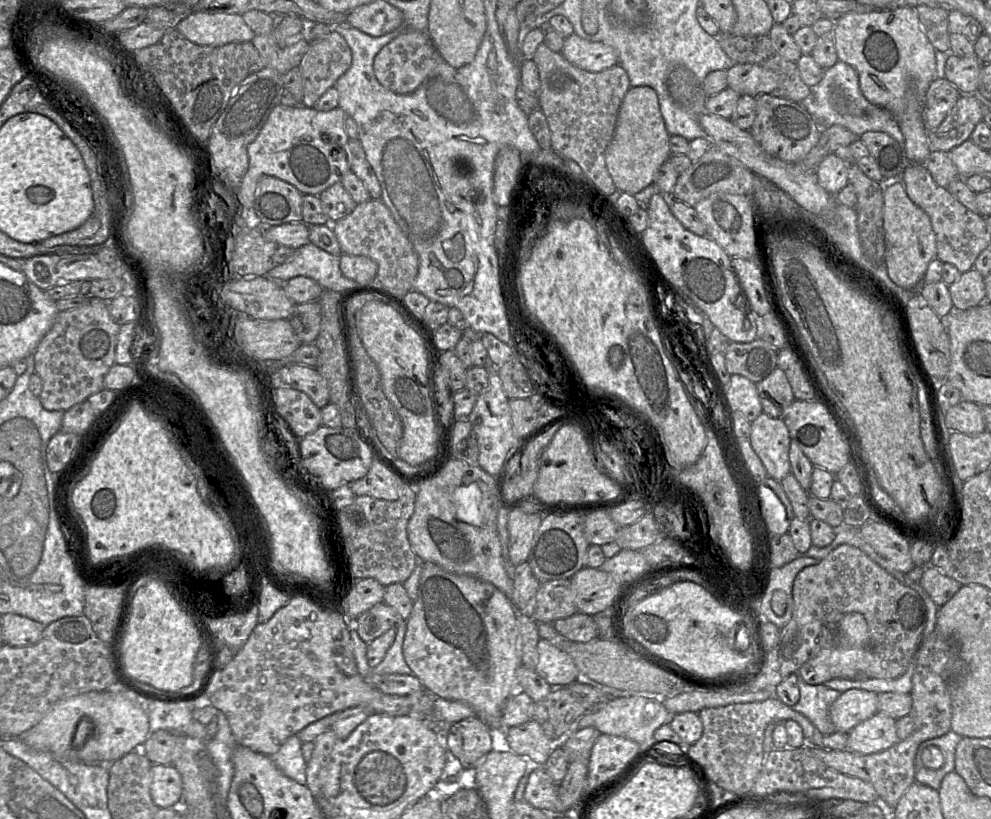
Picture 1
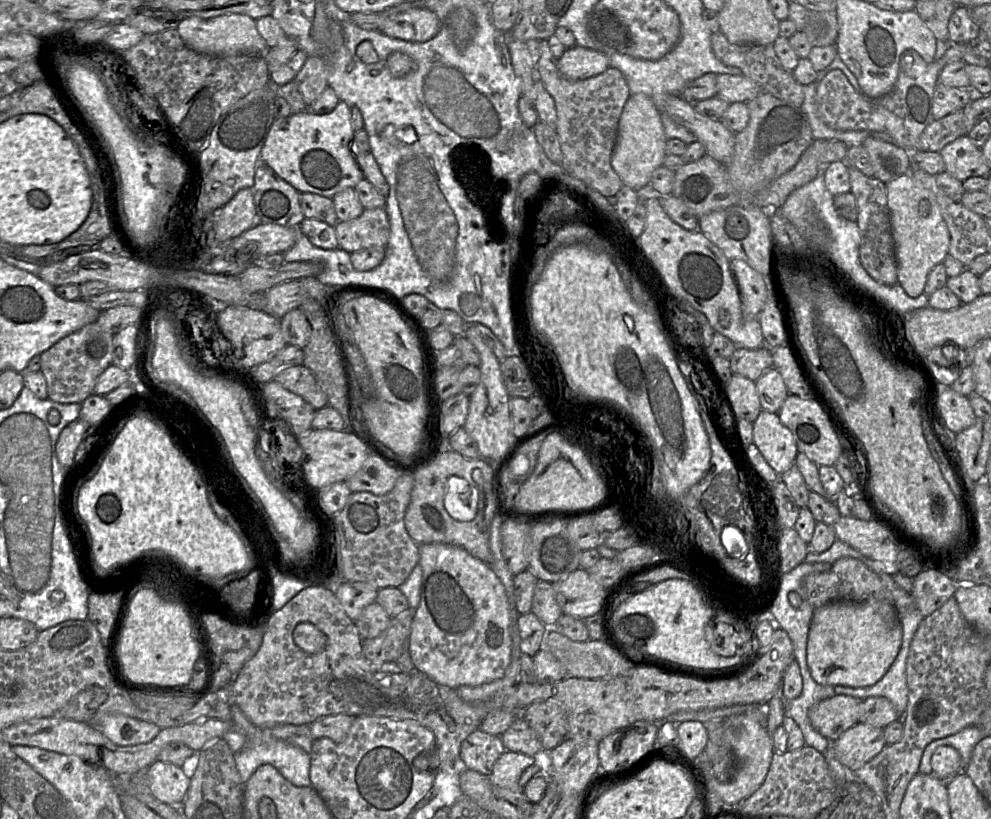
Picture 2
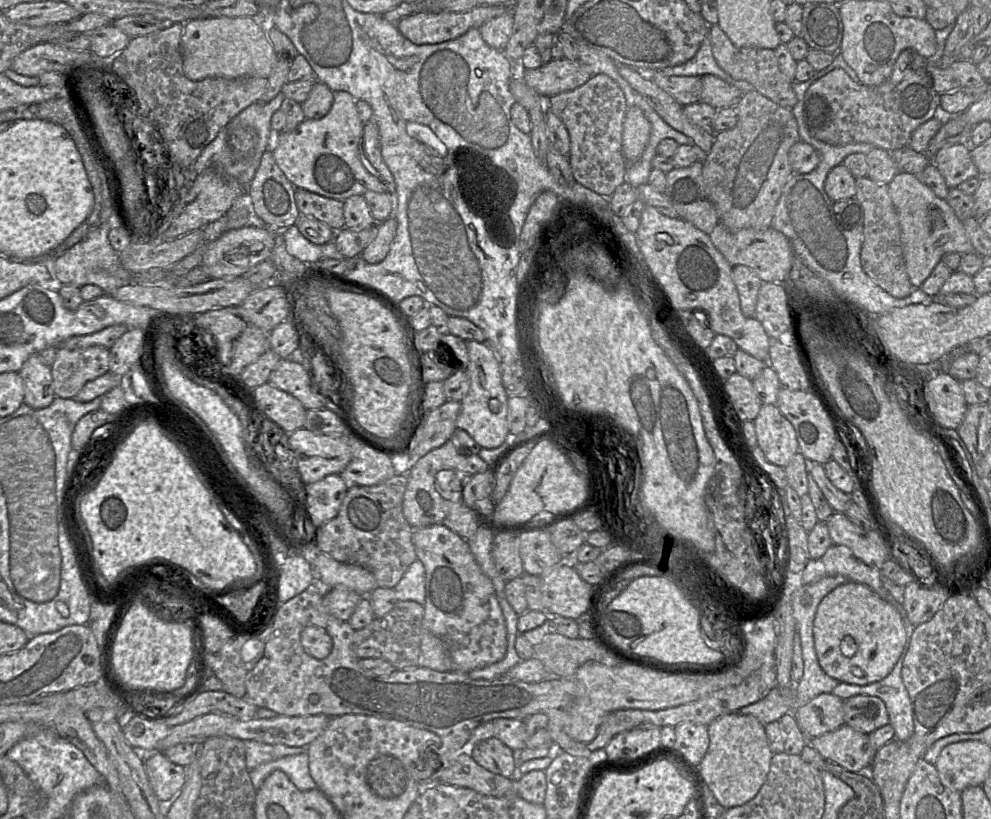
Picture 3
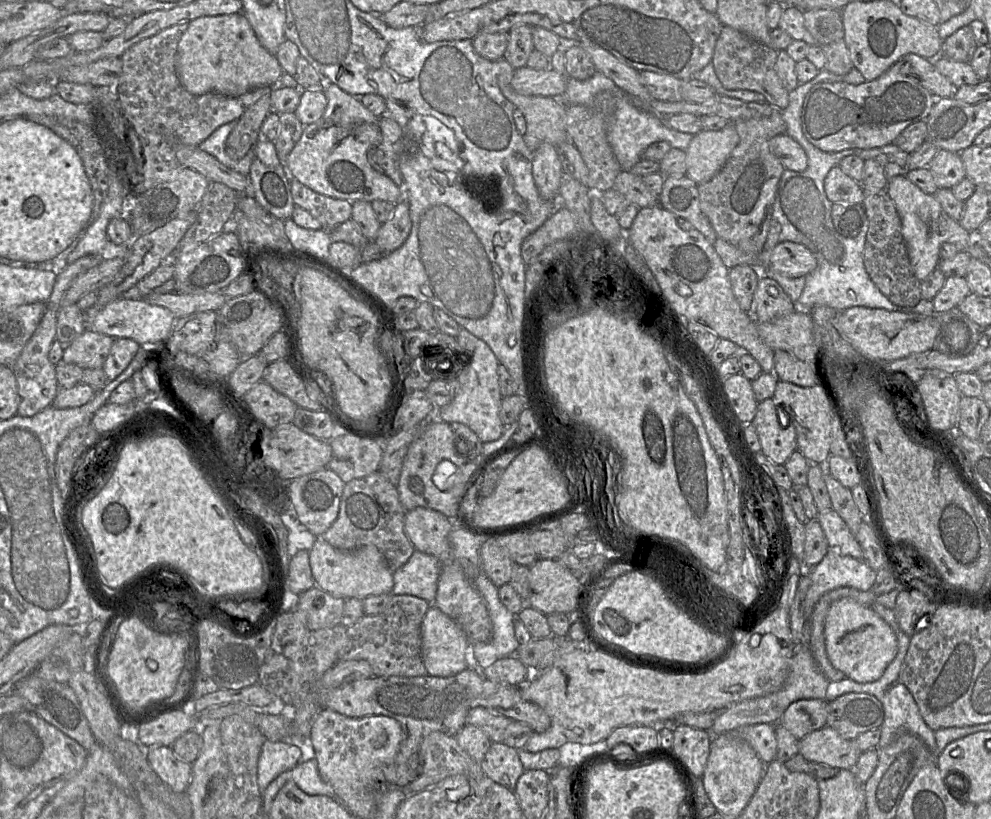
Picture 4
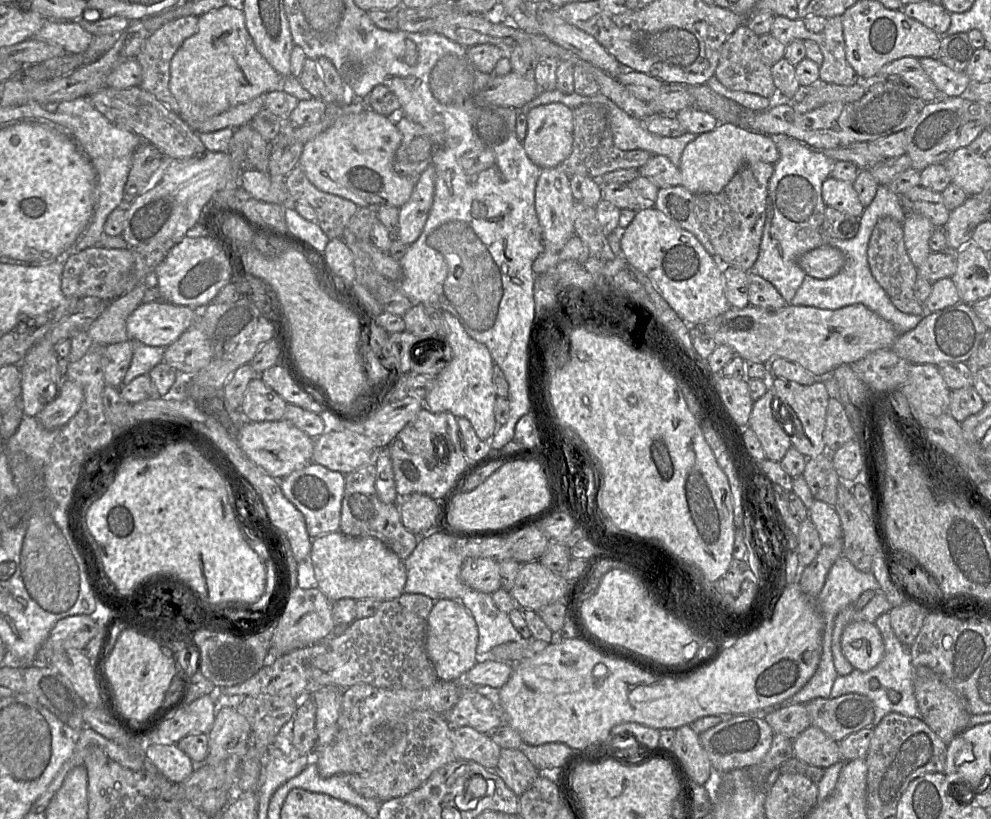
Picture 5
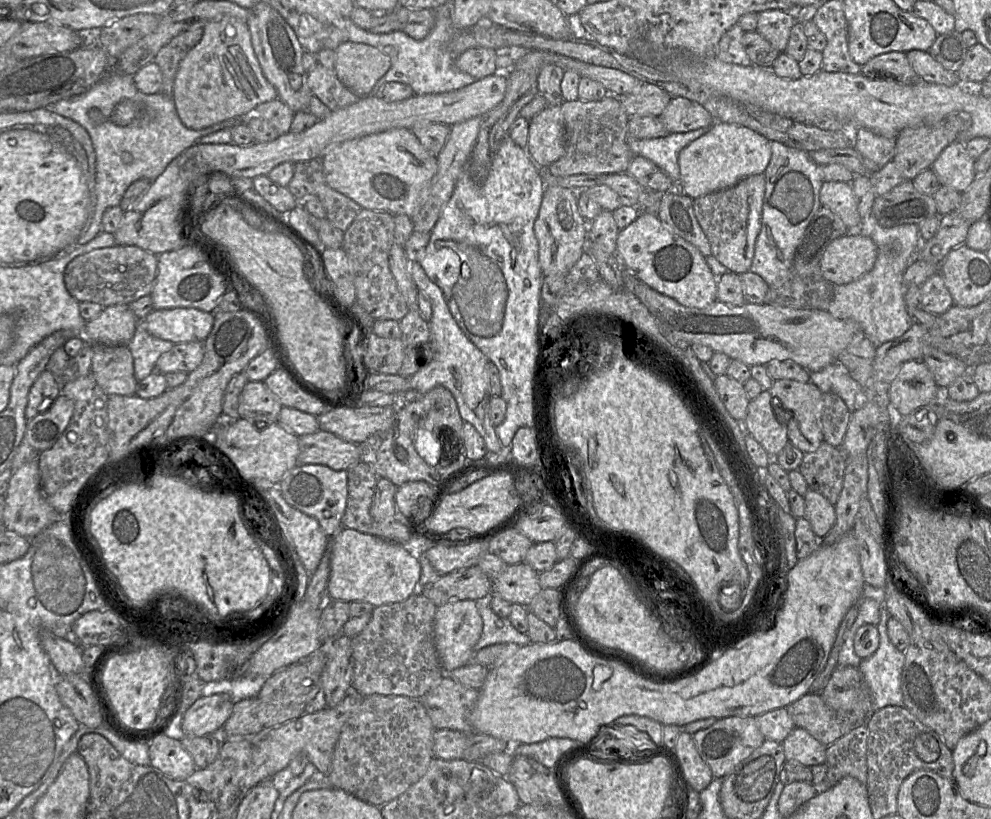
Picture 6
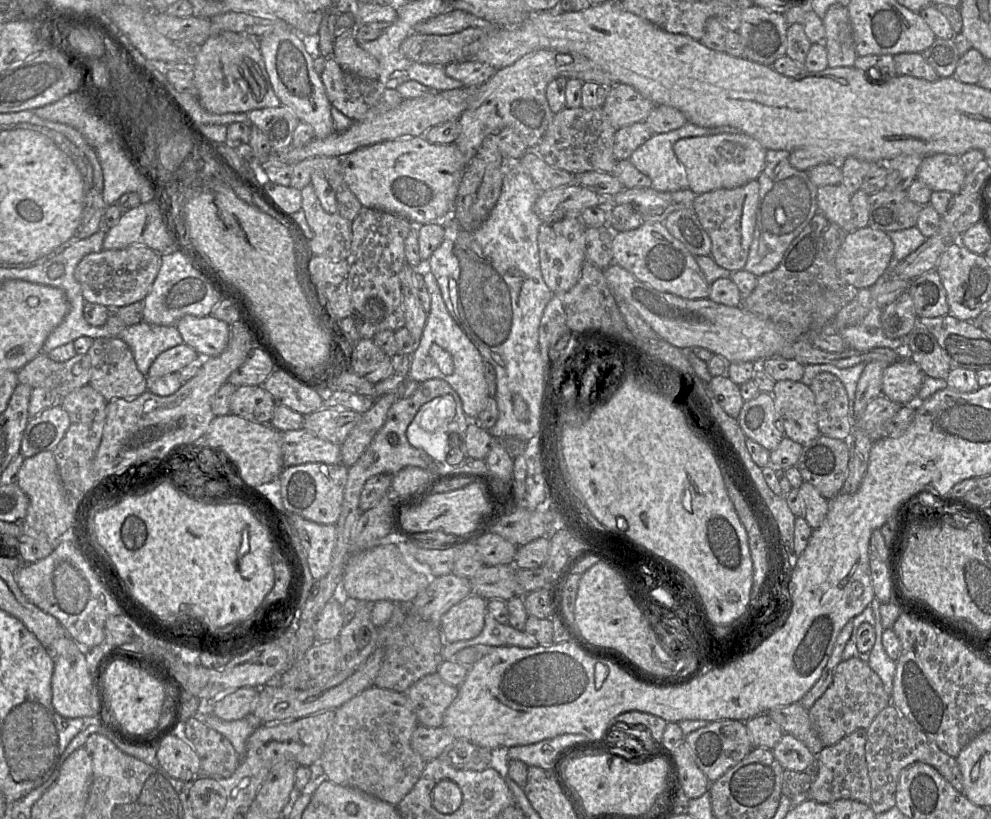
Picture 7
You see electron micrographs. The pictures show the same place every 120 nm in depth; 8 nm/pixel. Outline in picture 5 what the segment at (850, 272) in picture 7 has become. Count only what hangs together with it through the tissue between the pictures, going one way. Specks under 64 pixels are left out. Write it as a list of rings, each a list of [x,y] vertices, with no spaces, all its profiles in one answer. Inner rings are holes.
[[[823,245],[804,253],[798,264],[806,275],[816,279],[828,279],[843,268],[846,258],[838,248]]]

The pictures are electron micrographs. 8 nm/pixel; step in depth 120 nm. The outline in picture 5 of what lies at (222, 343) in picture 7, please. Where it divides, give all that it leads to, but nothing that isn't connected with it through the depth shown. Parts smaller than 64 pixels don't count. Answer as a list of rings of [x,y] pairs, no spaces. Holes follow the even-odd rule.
[[[167,301],[141,303],[127,318],[128,338],[166,348],[196,321],[198,314],[198,309]]]

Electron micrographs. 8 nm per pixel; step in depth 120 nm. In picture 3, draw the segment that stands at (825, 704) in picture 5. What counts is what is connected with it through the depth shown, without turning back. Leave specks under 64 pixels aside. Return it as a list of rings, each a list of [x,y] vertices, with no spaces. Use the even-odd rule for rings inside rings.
[[[855,695],[843,699],[845,724],[869,734],[889,723],[884,702],[876,696]]]

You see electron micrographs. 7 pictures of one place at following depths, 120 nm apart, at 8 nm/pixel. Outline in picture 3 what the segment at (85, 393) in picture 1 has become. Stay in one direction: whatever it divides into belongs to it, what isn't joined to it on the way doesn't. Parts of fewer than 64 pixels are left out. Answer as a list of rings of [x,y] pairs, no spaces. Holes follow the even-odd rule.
[[[102,346],[85,349],[57,347],[51,366],[55,395],[74,398],[88,381],[107,373],[109,364],[110,350]]]

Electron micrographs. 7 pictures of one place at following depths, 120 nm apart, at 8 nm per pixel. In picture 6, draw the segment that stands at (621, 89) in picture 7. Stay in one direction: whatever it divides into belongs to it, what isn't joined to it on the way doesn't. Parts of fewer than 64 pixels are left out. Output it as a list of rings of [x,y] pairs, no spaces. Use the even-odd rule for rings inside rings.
[[[645,82],[631,94],[618,98],[629,117],[659,117],[672,97],[657,85]]]

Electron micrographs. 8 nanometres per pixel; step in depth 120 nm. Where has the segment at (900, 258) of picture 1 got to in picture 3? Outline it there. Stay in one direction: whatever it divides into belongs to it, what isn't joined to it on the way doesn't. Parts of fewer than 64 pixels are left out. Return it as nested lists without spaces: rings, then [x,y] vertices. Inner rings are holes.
[[[898,172],[888,184],[888,188],[900,225],[906,271],[915,288],[922,286],[944,255],[952,252],[961,255],[975,253],[961,220],[946,200],[936,196],[916,175]]]

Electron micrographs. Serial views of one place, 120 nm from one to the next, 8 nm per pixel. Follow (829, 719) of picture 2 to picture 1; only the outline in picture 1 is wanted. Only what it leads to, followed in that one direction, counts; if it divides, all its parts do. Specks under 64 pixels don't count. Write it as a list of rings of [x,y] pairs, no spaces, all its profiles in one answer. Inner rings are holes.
[[[859,689],[843,692],[830,706],[830,719],[836,731],[849,733],[861,722],[878,713],[878,695]]]

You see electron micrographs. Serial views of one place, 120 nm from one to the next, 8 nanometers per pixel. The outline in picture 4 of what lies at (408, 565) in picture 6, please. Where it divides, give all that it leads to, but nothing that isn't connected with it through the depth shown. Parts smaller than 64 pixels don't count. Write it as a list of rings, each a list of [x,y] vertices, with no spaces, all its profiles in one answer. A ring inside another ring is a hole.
[[[317,538],[309,552],[310,567],[316,587],[343,599],[366,599],[369,596],[391,594],[394,586],[393,572],[386,559],[374,545],[367,545],[353,551],[341,551],[322,538]]]

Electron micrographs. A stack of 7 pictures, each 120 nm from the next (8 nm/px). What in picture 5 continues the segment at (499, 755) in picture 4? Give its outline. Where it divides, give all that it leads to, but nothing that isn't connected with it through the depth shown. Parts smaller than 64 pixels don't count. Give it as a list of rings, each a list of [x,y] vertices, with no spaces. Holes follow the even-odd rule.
[[[501,749],[495,772],[520,797],[540,775],[520,749]]]

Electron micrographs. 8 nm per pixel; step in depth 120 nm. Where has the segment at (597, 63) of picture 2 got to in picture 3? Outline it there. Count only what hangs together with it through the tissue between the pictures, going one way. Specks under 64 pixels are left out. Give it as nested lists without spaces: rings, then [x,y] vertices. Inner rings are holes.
[[[552,59],[549,63],[533,70],[521,70],[527,86],[542,97],[573,90],[586,83],[592,76],[579,60]]]

